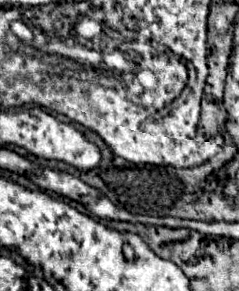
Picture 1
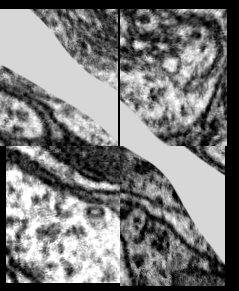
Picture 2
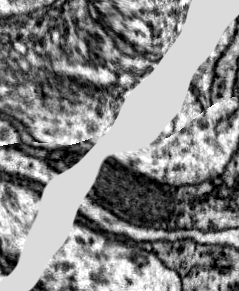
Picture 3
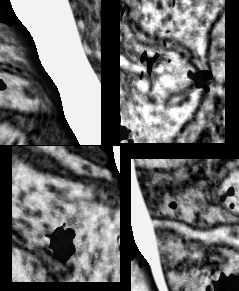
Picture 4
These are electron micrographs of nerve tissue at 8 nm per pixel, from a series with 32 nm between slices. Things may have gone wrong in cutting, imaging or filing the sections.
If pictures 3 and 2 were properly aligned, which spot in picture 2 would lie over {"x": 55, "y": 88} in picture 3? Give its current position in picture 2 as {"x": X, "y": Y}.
{"x": 94, "y": 45}

